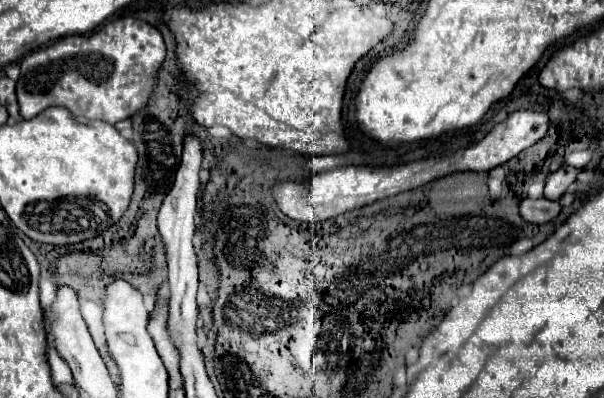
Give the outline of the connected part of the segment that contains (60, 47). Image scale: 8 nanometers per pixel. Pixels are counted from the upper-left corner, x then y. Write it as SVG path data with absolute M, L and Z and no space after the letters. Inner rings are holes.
M139 18L107 22L93 34L61 38L55 44L35 50L21 62L17 98L21 116L35 118L51 106L63 106L73 116L117 124L135 116L149 102L167 48L161 32Z

